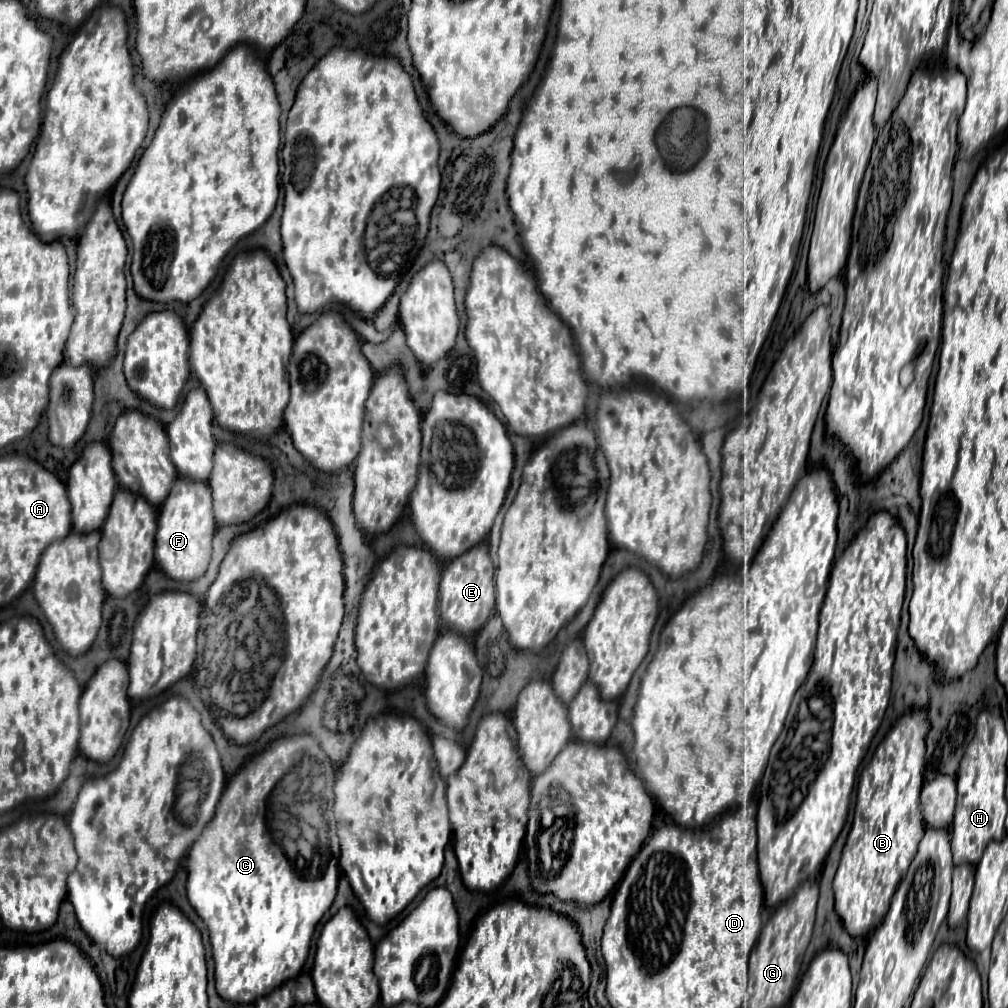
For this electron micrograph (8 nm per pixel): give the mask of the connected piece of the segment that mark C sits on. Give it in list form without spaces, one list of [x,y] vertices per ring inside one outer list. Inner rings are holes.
[[[302,734],[280,738],[228,780],[214,820],[198,836],[188,856],[188,900],[210,932],[216,962],[216,990],[224,1000],[234,1004],[252,1004],[300,974],[310,952],[316,924],[336,898],[340,872],[338,856],[332,854],[332,850],[339,842],[334,832],[332,808],[330,814],[326,814],[324,802],[312,802],[310,794],[300,794],[302,790],[296,788],[300,786],[296,782],[300,774],[296,764],[300,762],[312,762],[312,766],[316,762],[316,766],[320,766],[322,778],[326,778],[324,796],[328,806],[332,806],[330,786],[334,766],[324,756],[320,744],[312,736]],[[302,842],[310,844],[314,862],[296,860]],[[312,866],[314,876],[304,878],[314,880],[304,880],[296,874],[304,870],[312,872]]]

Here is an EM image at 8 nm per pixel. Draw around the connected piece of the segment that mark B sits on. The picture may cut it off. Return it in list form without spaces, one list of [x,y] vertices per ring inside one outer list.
[[[924,712],[904,714],[890,734],[882,740],[878,750],[874,752],[870,764],[862,770],[858,782],[858,800],[854,812],[854,824],[848,834],[842,860],[834,878],[834,894],[836,894],[836,914],[842,912],[844,928],[850,936],[868,936],[882,924],[886,910],[890,908],[892,894],[896,892],[902,876],[906,874],[912,858],[916,856],[918,842],[926,830],[922,822],[920,809],[920,793],[924,783],[926,734],[928,734],[928,718]]]

